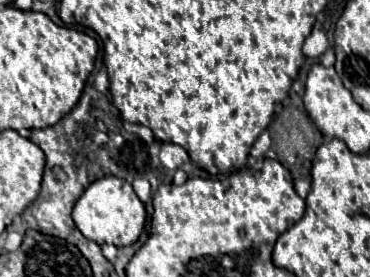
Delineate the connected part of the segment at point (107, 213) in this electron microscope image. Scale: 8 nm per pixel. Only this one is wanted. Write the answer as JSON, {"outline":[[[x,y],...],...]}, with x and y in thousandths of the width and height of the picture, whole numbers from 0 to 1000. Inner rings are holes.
{"outline":[[[303,632],[276,639],[227,682],[222,711],[205,726],[195,783],[205,819],[222,834],[232,863],[259,870],[265,884],[303,877],[314,892],[341,892],[368,877],[395,812],[395,755],[373,718],[373,704],[362,697],[357,668]]]}

